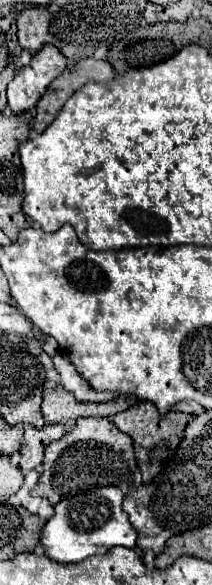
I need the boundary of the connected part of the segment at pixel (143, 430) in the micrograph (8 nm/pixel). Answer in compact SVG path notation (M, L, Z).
M138 402L134 406L130 406L124 412L118 412L114 416L114 424L132 436L134 440L134 452L136 452L136 460L138 460L138 468L142 470L142 478L146 484L152 482L152 478L156 478L162 468L174 458L178 444L184 438L184 430L190 422L190 414L184 412L168 412L166 416L156 414L156 408L150 402Z

